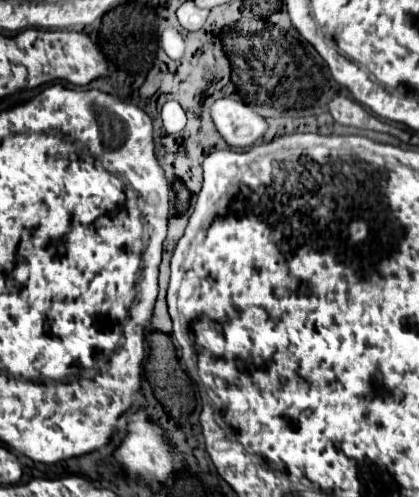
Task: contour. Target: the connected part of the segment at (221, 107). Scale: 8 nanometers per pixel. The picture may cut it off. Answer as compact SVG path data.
M217 99L211 117L221 137L231 147L249 147L267 131L267 123L251 107L233 99Z

